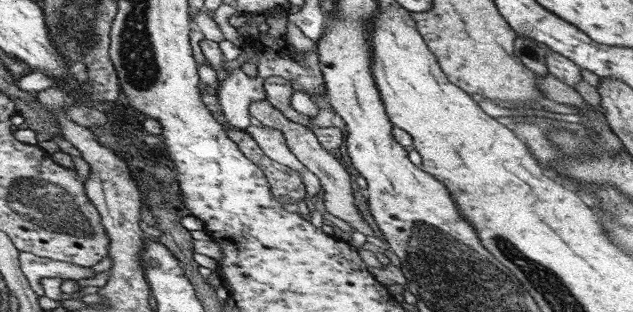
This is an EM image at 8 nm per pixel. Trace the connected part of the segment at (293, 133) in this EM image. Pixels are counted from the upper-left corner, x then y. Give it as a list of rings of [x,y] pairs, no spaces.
[[[256,100],[250,102],[245,108],[245,115],[254,116],[258,119],[262,125],[274,127],[282,131],[286,146],[290,149],[290,152],[300,161],[300,164],[318,177],[322,188],[323,205],[326,212],[329,212],[334,217],[344,221],[352,229],[356,230],[360,234],[366,236],[373,236],[373,232],[370,226],[364,222],[362,216],[359,214],[356,206],[354,205],[354,198],[352,197],[352,184],[350,184],[350,177],[348,172],[342,167],[341,162],[334,157],[331,153],[328,153],[326,149],[320,146],[320,143],[316,140],[308,128],[301,124],[294,123],[290,119],[286,118],[282,113],[278,112],[276,108],[272,107],[266,100]]]

